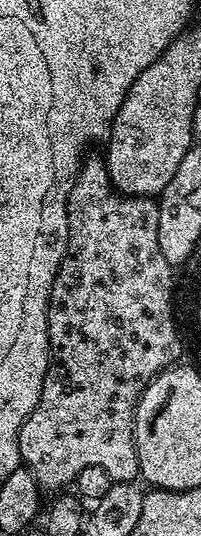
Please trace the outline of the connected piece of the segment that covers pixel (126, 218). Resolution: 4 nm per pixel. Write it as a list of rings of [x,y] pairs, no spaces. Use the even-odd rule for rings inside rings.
[[[86,157],[81,164],[75,184],[67,200],[67,224],[69,225],[69,248],[65,259],[57,269],[53,287],[49,293],[49,367],[43,380],[43,392],[39,404],[31,416],[19,428],[19,452],[24,469],[30,470],[38,487],[42,491],[60,491],[74,481],[83,468],[103,468],[114,482],[131,482],[138,477],[139,460],[133,439],[133,421],[139,400],[155,376],[159,376],[178,361],[181,354],[181,342],[177,339],[177,322],[173,319],[173,274],[174,267],[163,256],[159,248],[159,205],[152,197],[123,194],[114,186],[109,169],[105,167],[104,157]]]

